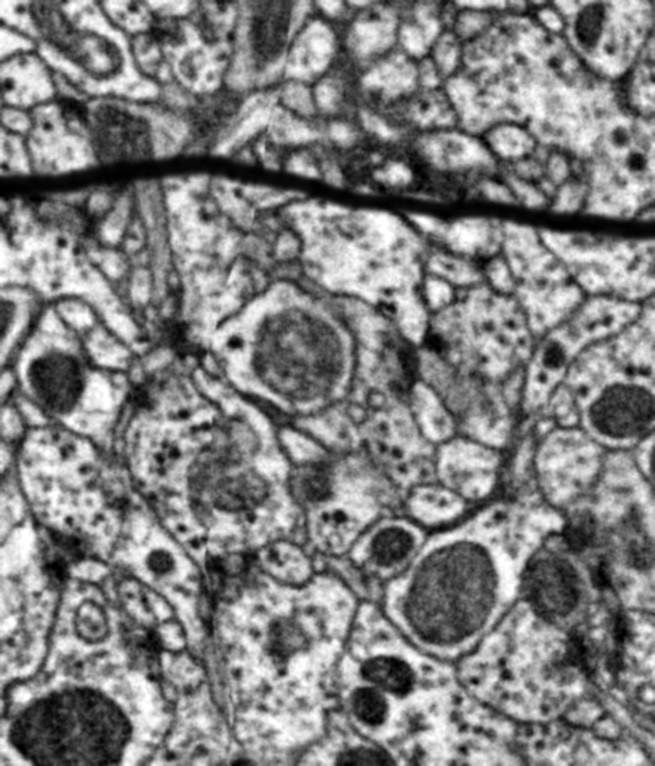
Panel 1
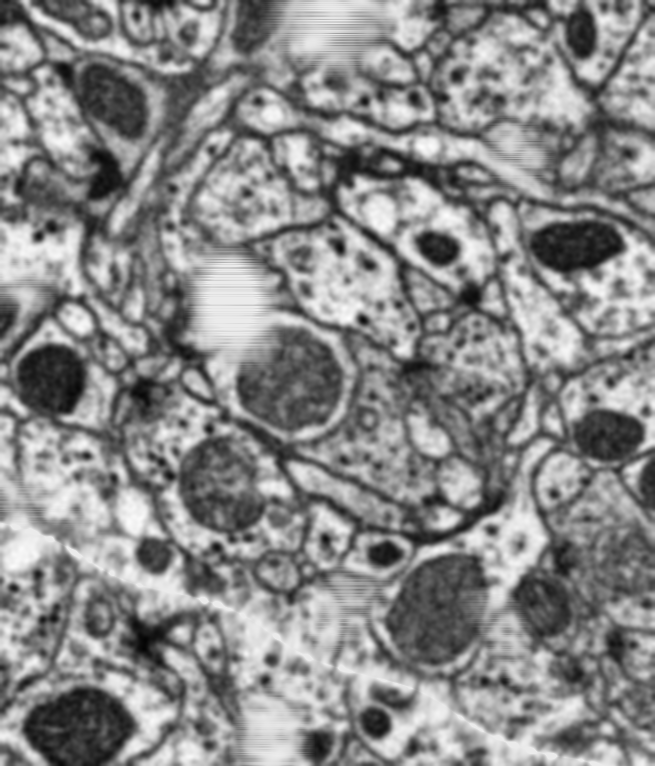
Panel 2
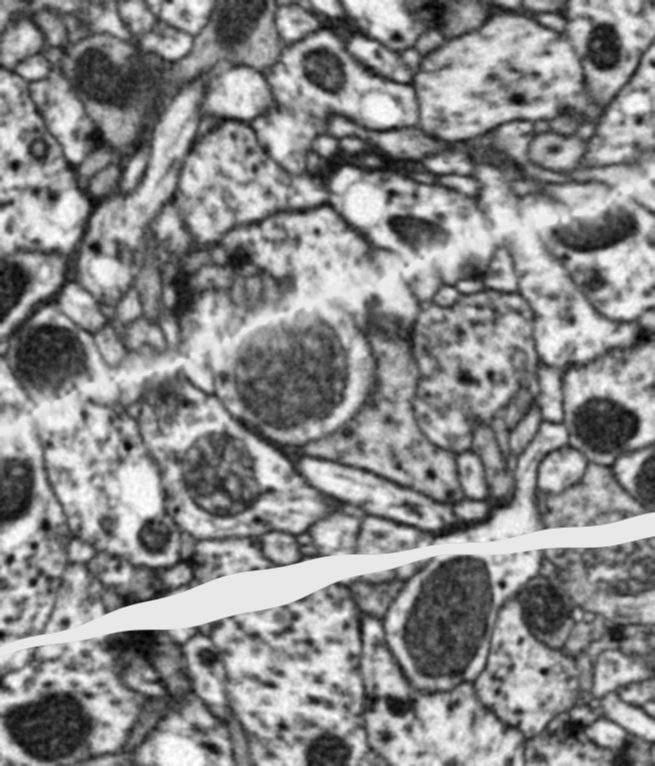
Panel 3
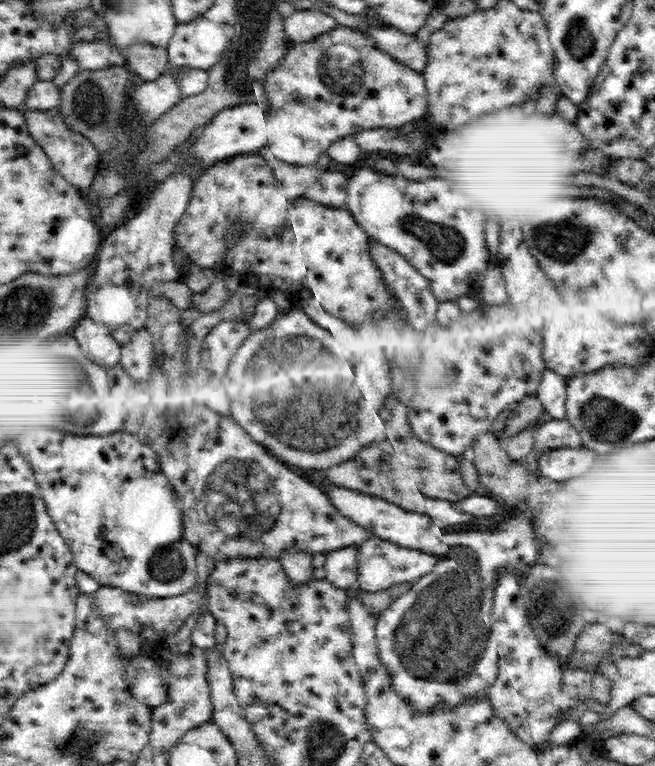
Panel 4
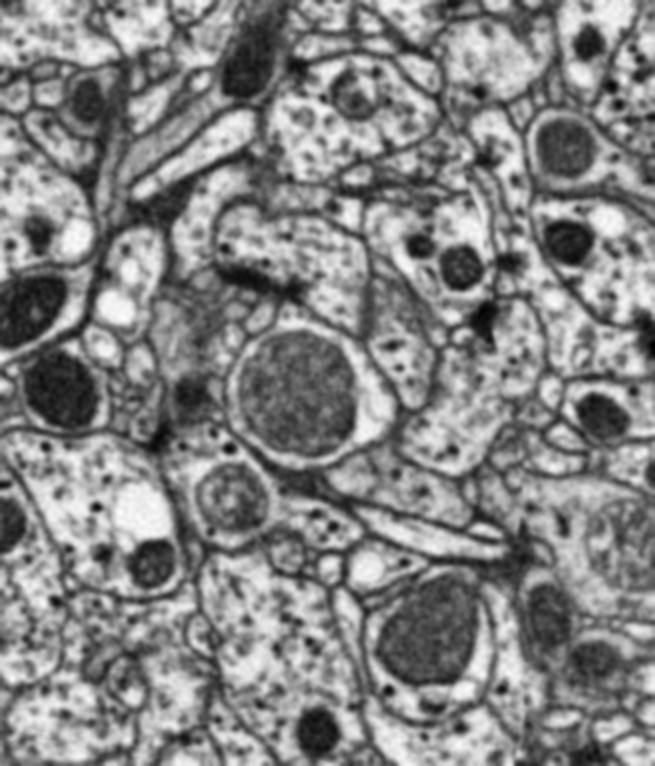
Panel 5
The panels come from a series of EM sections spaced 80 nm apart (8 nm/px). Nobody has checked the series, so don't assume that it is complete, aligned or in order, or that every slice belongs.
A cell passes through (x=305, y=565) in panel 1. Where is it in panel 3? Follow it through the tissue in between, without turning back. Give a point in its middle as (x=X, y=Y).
(x=280, y=547)

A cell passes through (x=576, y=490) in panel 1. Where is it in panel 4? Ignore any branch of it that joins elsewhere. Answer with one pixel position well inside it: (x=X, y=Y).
(x=563, y=464)

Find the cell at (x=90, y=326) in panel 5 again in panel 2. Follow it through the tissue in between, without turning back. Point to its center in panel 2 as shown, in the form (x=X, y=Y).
(x=77, y=319)

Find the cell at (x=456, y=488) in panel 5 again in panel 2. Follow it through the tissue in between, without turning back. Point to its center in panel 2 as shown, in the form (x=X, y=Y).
(x=382, y=458)

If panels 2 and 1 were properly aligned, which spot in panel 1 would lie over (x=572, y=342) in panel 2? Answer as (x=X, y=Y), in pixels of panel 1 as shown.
(x=580, y=310)

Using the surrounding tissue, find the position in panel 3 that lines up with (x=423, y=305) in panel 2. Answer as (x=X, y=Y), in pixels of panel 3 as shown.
(x=420, y=279)

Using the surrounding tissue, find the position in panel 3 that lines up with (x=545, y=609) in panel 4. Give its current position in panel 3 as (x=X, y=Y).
(x=539, y=616)

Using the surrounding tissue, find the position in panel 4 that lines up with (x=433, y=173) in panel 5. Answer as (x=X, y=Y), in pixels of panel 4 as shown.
(x=422, y=150)

